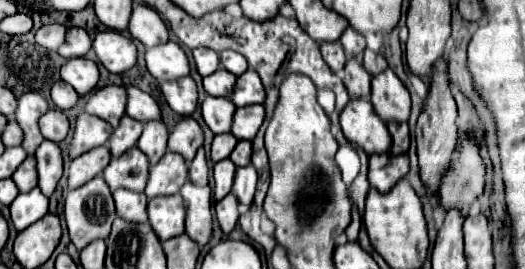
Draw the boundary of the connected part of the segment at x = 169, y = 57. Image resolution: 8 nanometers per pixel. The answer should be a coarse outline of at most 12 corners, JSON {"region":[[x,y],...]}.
{"region":[[176,42],[146,50],[148,72],[158,80],[190,74]]}

